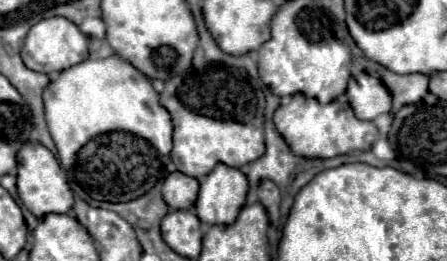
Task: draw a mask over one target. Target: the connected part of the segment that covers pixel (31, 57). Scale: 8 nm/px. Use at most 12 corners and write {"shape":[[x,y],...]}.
{"shape":[[65,17],[41,19],[23,63],[63,71],[89,57],[89,39]]}

